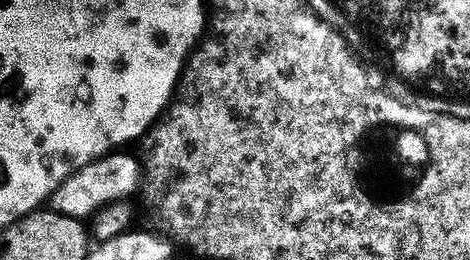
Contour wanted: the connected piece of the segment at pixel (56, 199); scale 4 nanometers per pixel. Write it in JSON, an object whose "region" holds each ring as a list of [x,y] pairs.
{"region":[[[115,150],[99,160],[88,162],[80,170],[72,173],[68,179],[59,186],[48,201],[48,208],[51,212],[68,214],[68,218],[76,218],[85,221],[93,217],[94,213],[102,208],[116,202],[117,200],[130,200],[133,192],[143,187],[144,168],[134,156],[129,156],[129,151]]]}

